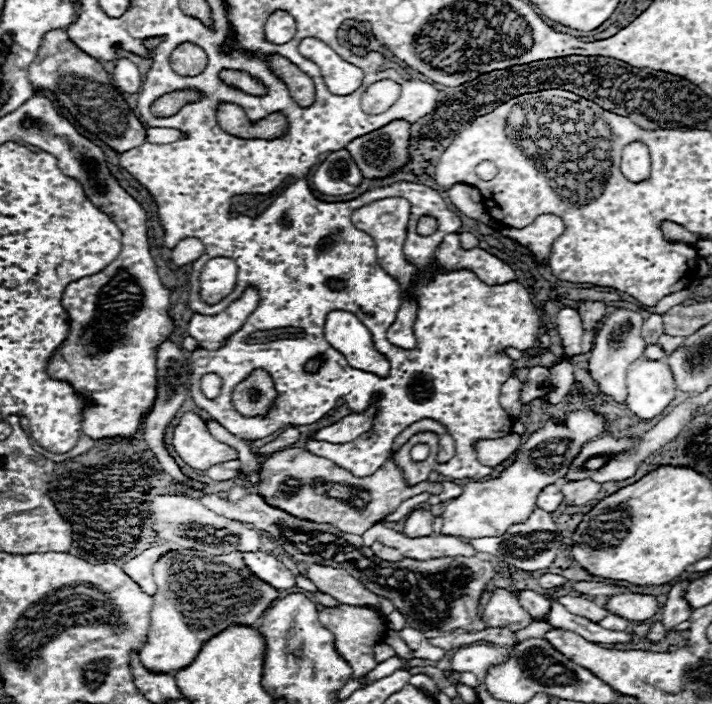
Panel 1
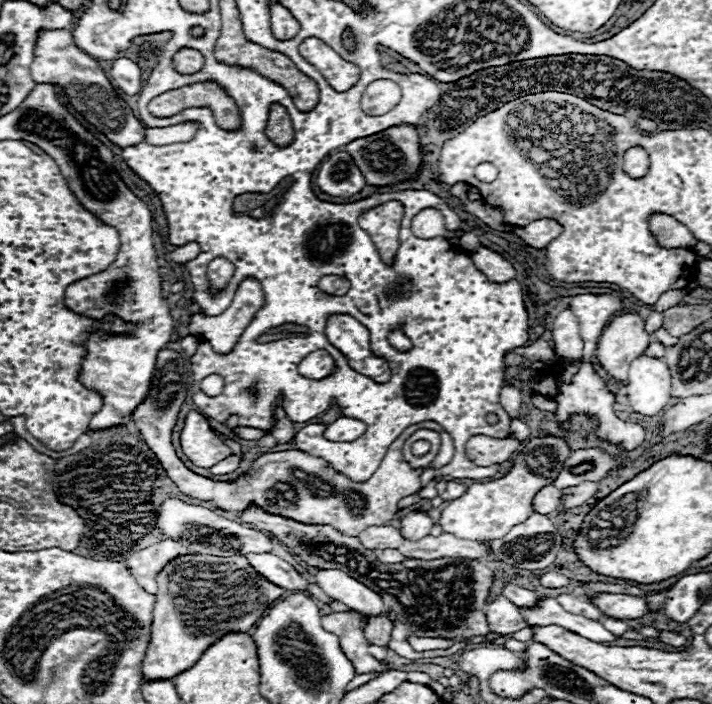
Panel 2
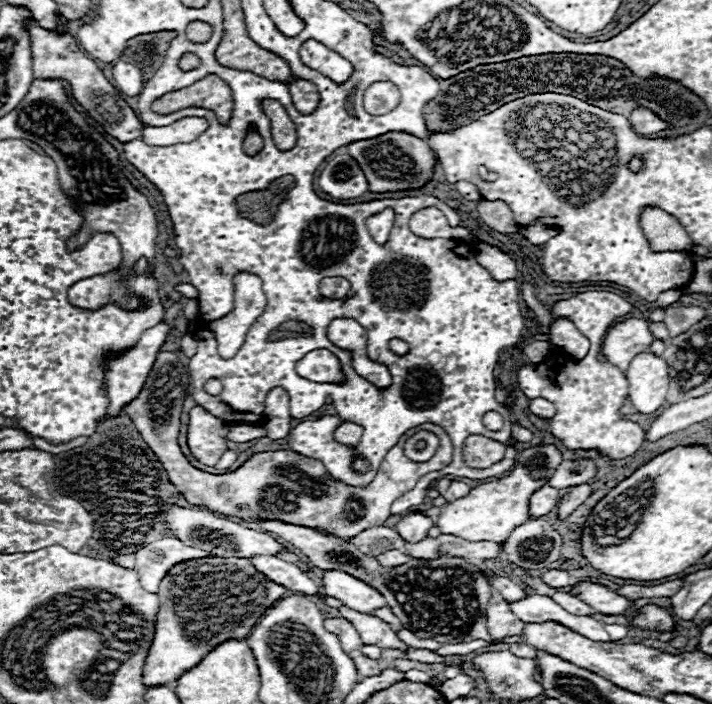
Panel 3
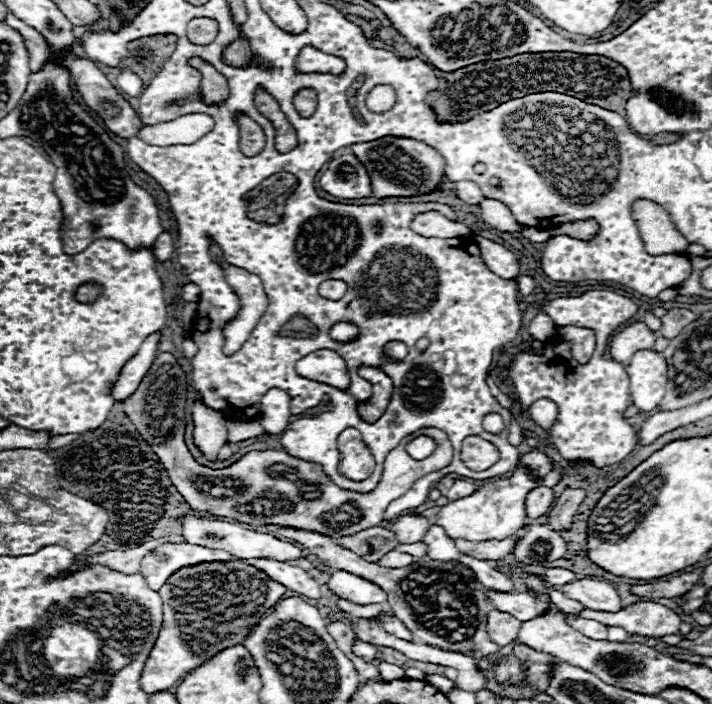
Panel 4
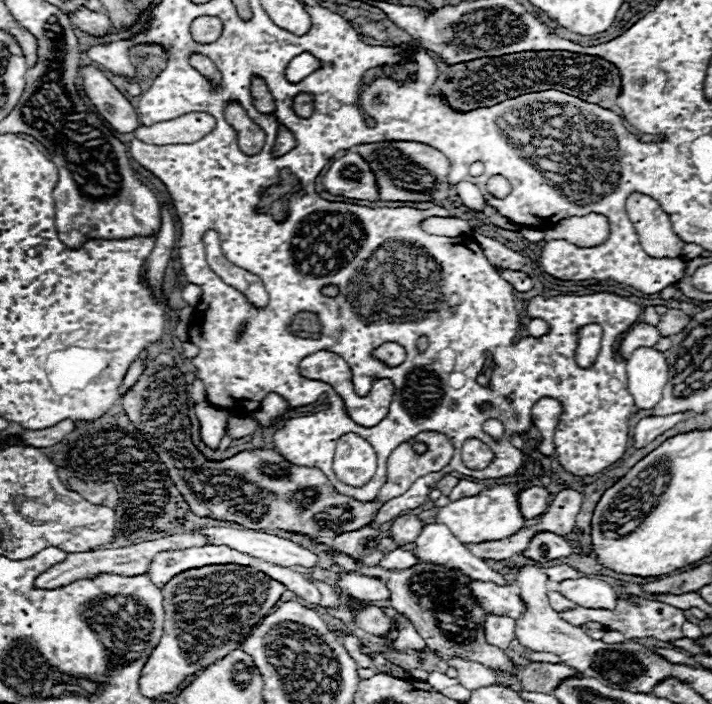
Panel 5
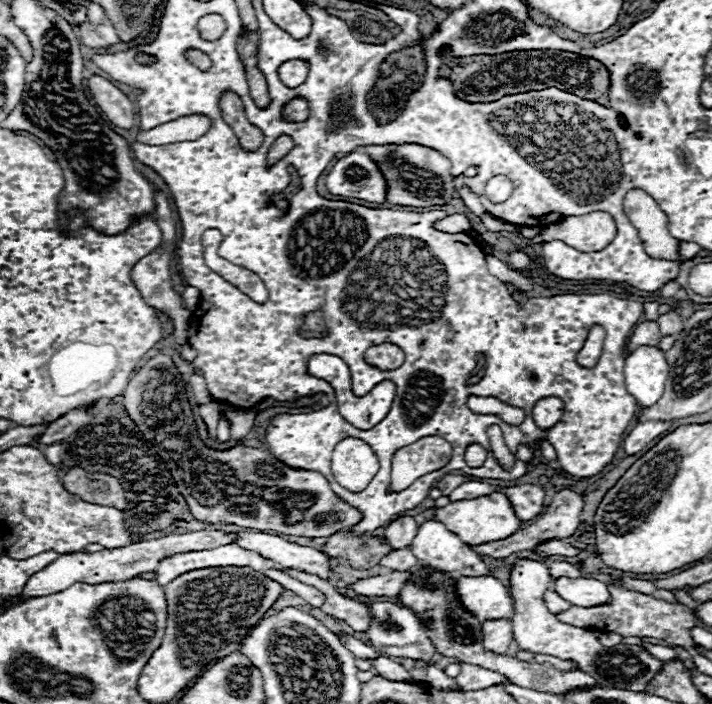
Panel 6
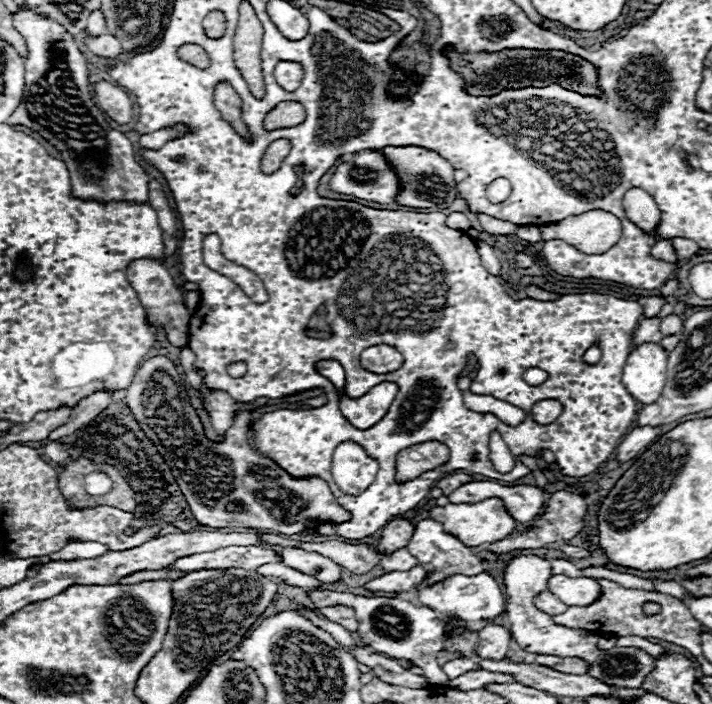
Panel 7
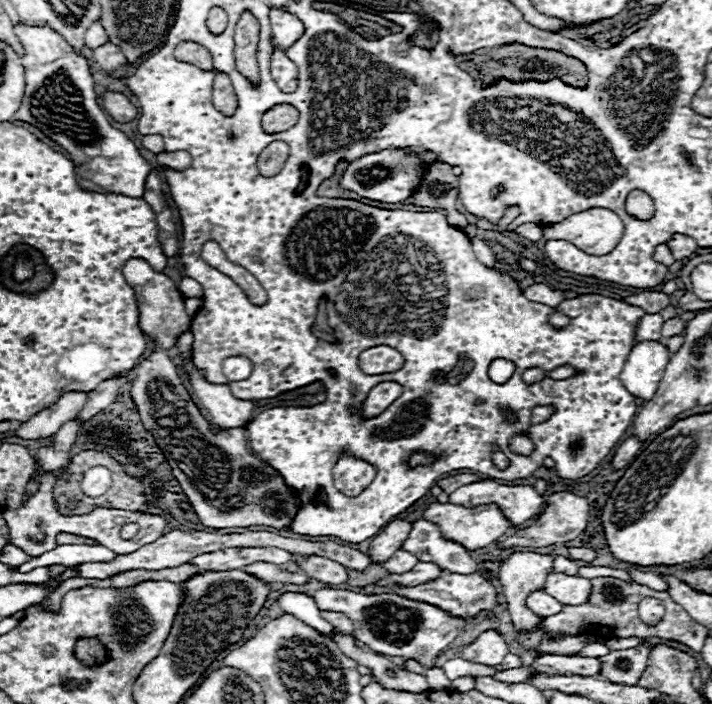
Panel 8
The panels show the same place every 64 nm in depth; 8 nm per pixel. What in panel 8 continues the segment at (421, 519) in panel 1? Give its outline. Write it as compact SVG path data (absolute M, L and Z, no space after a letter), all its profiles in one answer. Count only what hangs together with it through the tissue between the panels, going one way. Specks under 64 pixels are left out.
M392 520L390 524L386 524L386 528L382 528L382 532L372 540L372 546L368 550L370 558L374 562L388 560L396 550L402 548L402 542L410 534L410 528L412 524L406 520Z

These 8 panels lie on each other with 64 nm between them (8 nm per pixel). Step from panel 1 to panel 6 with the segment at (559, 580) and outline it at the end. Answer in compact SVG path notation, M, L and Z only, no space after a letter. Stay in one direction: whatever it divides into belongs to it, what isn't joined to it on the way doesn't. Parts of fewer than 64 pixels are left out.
M552 562L550 568L548 568L550 576L556 580L558 576L582 576L582 572L578 568L574 568L572 564L568 562Z

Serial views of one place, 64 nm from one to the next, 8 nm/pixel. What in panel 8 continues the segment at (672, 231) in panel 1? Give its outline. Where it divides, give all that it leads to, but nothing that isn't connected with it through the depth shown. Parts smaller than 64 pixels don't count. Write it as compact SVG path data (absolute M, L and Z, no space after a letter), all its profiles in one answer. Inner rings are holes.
M632 190L626 198L626 210L630 212L630 216L640 218L640 220L650 220L654 216L654 202L648 194L644 194L642 190ZM666 244L656 246L656 250L654 250L654 260L662 262L662 264L674 264L674 262L676 262L674 256L672 256L672 252L670 252L670 248L668 248Z

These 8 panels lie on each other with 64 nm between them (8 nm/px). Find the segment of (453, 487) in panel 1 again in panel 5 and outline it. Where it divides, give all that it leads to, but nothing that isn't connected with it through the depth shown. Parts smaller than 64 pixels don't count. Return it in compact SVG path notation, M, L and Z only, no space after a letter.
M460 480L452 492L448 494L450 500L458 500L462 496L476 496L478 492L482 492L482 486L478 486L478 482L470 482L470 480Z

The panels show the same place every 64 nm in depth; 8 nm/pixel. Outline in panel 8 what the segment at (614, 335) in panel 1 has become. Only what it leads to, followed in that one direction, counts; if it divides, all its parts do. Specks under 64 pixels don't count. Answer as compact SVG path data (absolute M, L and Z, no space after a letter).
M644 314L638 328L636 328L636 342L644 340L660 340L660 328L664 324L664 318L660 314Z

